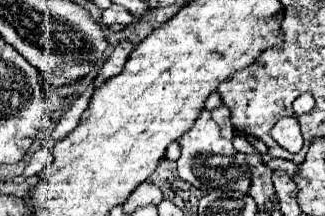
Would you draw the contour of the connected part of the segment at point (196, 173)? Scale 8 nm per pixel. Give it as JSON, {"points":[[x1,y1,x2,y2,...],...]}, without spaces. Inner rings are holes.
{"points":[[203,111,199,115,193,129,189,129,179,139,179,145,181,145,181,157,177,159,177,173,183,181,203,191,221,189,221,191,247,193,251,185,251,173,249,173,249,165,245,163,245,155,235,151,233,143,221,135,221,129,211,119,209,111]]}

